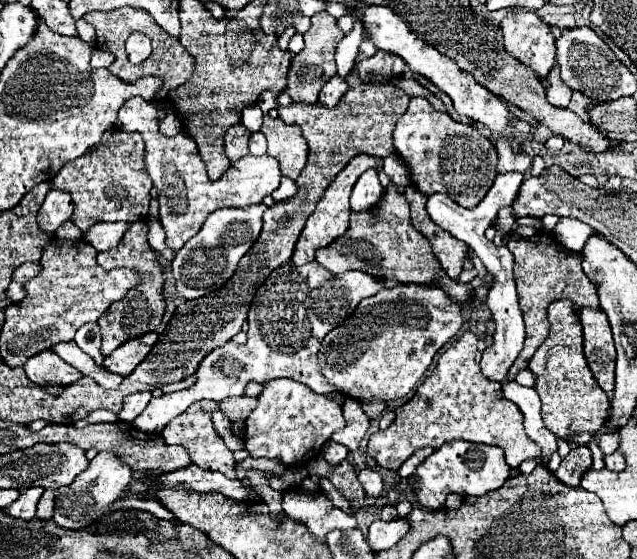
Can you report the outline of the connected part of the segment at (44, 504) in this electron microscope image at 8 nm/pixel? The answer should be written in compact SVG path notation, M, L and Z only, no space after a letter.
M46 490L38 502L38 510L36 510L36 518L40 520L50 520L54 512L54 490Z

